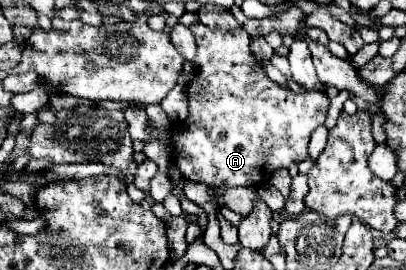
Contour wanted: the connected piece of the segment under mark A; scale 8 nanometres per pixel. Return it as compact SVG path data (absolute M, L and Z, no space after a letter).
M194 24L190 26L190 30L194 32L196 36L196 44L198 44L198 52L196 52L196 66L198 66L198 74L192 78L190 86L188 86L188 100L190 100L190 112L188 112L188 118L184 124L176 124L174 130L172 130L172 154L174 154L174 160L176 160L176 166L180 168L182 176L192 180L192 182L202 182L210 188L220 188L220 186L226 186L226 188L232 188L232 186L252 186L256 182L262 182L266 178L266 164L270 164L270 176L272 172L276 172L278 168L288 168L290 164L298 164L302 162L306 156L308 156L308 142L310 142L310 134L320 126L324 124L326 120L326 114L328 114L328 108L330 108L330 100L324 92L304 92L304 94L294 94L290 88L282 88L278 86L276 82L272 82L264 68L260 66L260 62L254 58L254 54L250 52L250 36L244 32L244 30L232 30L232 32L224 32L224 30L210 30L208 26L204 24Z

